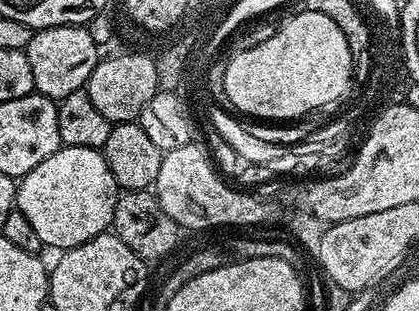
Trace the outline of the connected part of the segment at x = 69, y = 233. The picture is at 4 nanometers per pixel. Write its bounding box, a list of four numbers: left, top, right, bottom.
[16,145,119,249]

